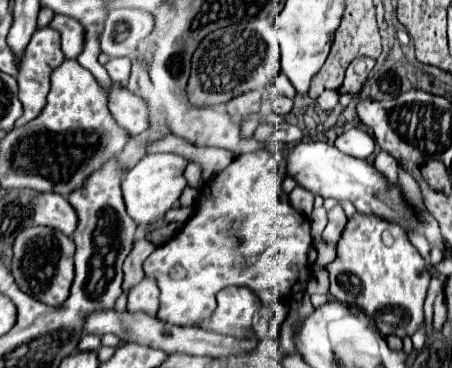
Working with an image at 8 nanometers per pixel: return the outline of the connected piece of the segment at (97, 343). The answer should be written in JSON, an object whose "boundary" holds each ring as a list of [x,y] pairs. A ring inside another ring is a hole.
{"boundary":[[[90,334],[82,336],[82,339],[80,339],[80,343],[78,344],[78,350],[81,351],[97,350],[101,346],[102,346],[101,338],[99,336]]]}

